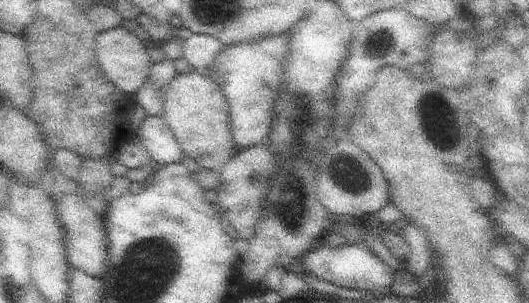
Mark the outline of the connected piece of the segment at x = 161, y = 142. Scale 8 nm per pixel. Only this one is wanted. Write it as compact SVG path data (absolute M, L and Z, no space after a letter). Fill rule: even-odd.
M147 116L139 128L138 137L151 158L161 165L181 163L185 158L185 151L162 116Z

